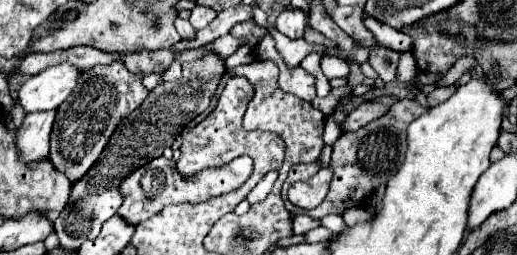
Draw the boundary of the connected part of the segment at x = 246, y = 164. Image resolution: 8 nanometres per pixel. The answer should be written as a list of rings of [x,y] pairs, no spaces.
[[[156,157],[150,163],[142,165],[140,169],[136,169],[134,173],[130,173],[122,183],[120,183],[120,191],[124,195],[124,203],[118,209],[118,215],[122,215],[128,223],[138,225],[146,219],[150,219],[152,215],[156,215],[158,211],[164,209],[164,205],[170,203],[202,203],[210,197],[228,193],[236,187],[240,187],[252,171],[252,159],[250,157],[238,157],[232,163],[224,165],[222,169],[206,169],[194,177],[182,179],[182,175],[176,171],[176,163],[174,159],[166,159],[166,157]]]

